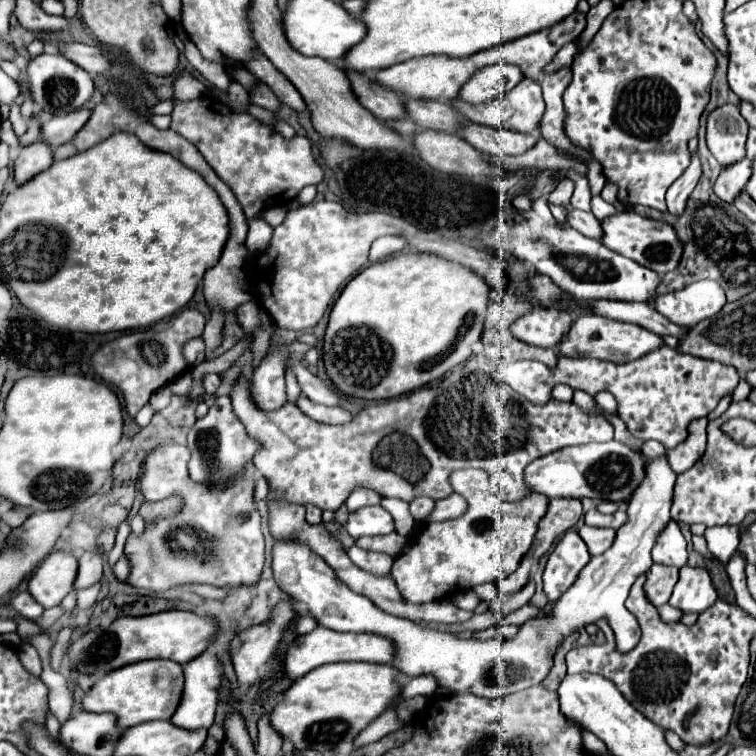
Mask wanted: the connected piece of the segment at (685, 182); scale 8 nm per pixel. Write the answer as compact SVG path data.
M694 152L692 154L692 164L688 166L688 170L666 192L668 212L672 216L682 216L682 212L686 208L686 200L688 200L690 192L694 190L700 174L702 174L702 168L700 168L700 160L698 160L698 152Z

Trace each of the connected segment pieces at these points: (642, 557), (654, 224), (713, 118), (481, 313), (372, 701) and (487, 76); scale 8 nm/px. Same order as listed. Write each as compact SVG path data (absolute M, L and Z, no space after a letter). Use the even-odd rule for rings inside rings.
M666 458L648 460L646 480L642 482L642 486L638 486L638 492L634 492L634 496L630 498L628 522L618 530L616 540L610 546L610 550L606 550L600 556L592 556L592 560L578 574L576 582L558 598L558 602L554 602L554 608L548 612L542 612L542 616L538 614L538 616L530 618L526 624L522 624L518 628L516 636L512 636L512 638L504 638L504 640L468 638L468 640L464 640L464 638L458 638L456 634L432 630L432 628L414 624L410 620L386 614L384 610L374 606L366 596L360 596L360 594L352 592L346 584L342 584L342 580L338 580L338 576L334 576L332 568L322 558L318 558L314 552L310 552L310 548L306 548L304 544L298 544L298 542L274 542L274 550L272 550L274 580L294 602L304 604L308 614L312 614L320 626L330 628L334 632L368 632L368 634L378 634L378 636L392 640L394 642L394 662L402 674L406 674L410 678L434 676L438 686L454 690L454 692L472 692L474 696L502 698L506 694L520 692L520 690L526 690L530 686L540 684L550 674L552 664L554 664L554 656L556 656L558 648L562 646L562 642L568 636L572 636L574 632L578 632L578 628L584 628L590 622L598 622L600 618L608 620L610 628L614 630L614 634L618 638L618 642L616 642L618 648L624 648L624 652L630 652L636 648L636 644L640 642L640 626L638 626L636 616L626 610L624 602L628 598L628 592L630 592L630 586L634 584L634 580L640 574L646 574L648 568L652 566L652 554L650 554L652 546L656 542L658 532L670 520L670 500L672 500L674 480L676 480L676 474L670 470Z
M626 210L626 212L610 216L610 220L602 220L602 228L606 232L606 236L602 238L602 244L606 244L610 250L654 270L660 276L666 272L674 272L680 266L684 244L682 244L678 232L674 230L674 226L664 220L644 218L632 210Z
M722 104L706 118L706 144L720 166L746 156L746 134L748 122L734 104Z
M400 252L364 268L336 300L324 338L324 364L334 386L366 400L394 398L440 380L450 368L466 362L472 344L482 338L490 304L490 284L474 270L428 252Z
M336 662L324 664L292 682L270 714L272 728L294 744L296 750L332 750L342 742L350 744L360 730L378 718L398 696L398 670L388 664Z
M494 64L488 68L482 68L482 72L474 74L458 94L458 100L466 104L486 104L496 100L498 96L510 92L518 82L522 80L522 74L518 68L508 64Z

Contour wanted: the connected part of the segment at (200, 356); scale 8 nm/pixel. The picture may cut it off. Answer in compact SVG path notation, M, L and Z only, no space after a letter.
M202 337L189 340L183 346L183 356L189 366L196 366L205 360L205 343Z

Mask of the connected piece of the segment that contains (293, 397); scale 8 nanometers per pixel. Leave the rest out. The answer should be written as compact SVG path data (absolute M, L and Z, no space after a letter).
M291 369L286 370L285 379L286 379L287 400L292 404L296 404L298 396L301 393L301 390L298 385L297 379Z

